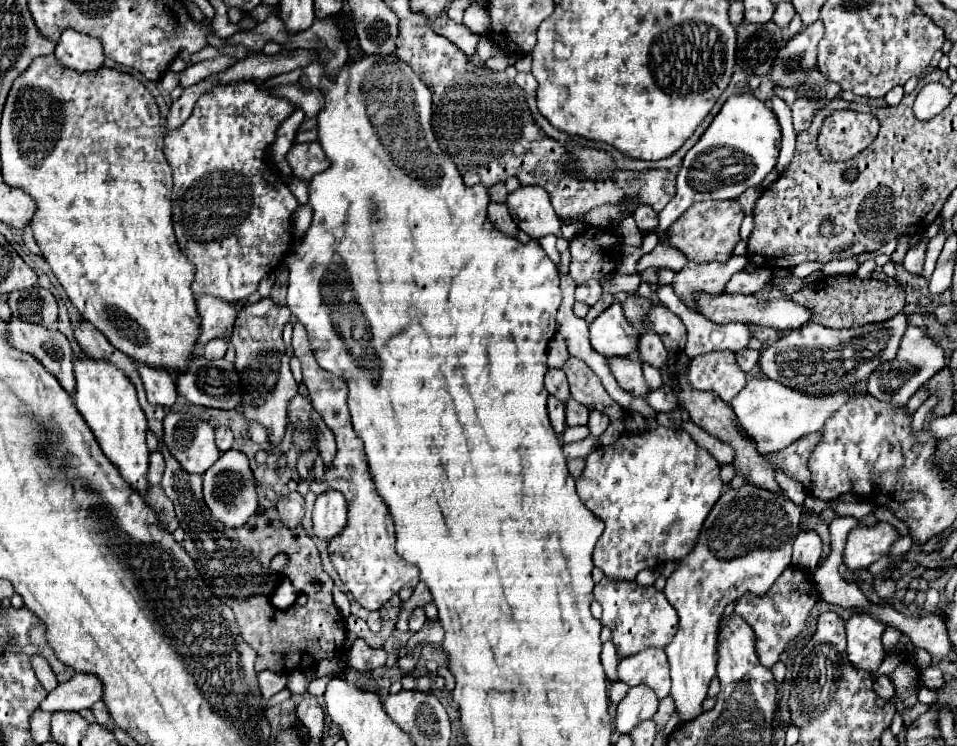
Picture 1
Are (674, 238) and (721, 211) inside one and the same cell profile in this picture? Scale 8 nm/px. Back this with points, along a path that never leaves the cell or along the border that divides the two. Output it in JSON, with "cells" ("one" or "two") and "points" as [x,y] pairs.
{"cells":"one","points":[[687,241],[713,220]]}

